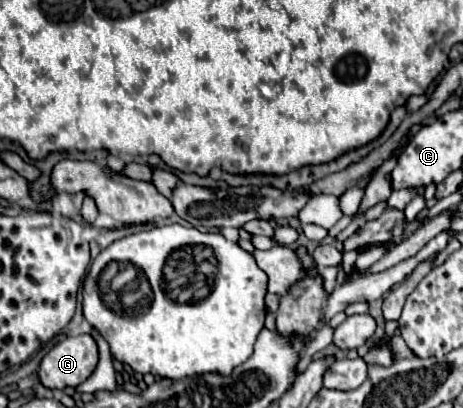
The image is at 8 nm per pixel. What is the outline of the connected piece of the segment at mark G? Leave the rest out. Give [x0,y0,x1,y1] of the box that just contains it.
[38,334,98,390]

